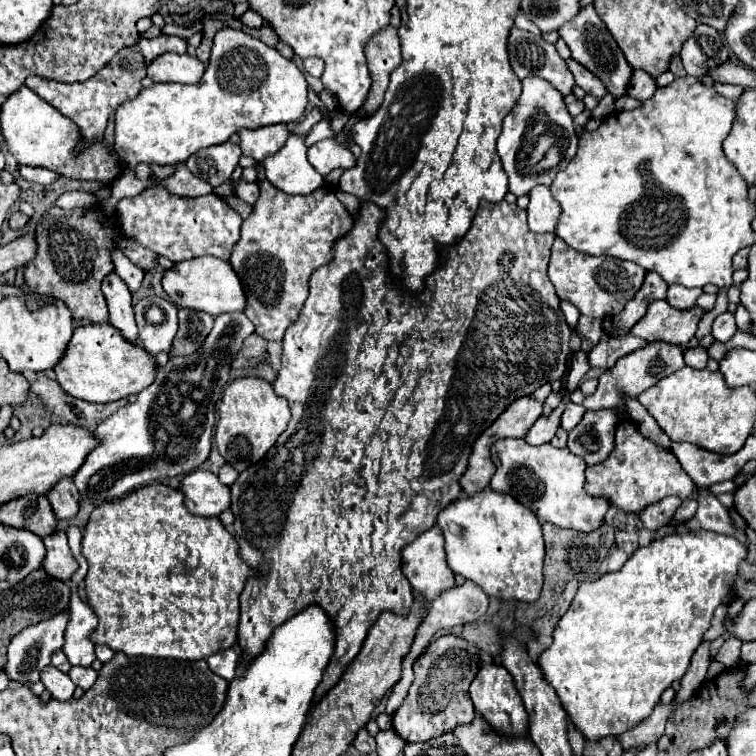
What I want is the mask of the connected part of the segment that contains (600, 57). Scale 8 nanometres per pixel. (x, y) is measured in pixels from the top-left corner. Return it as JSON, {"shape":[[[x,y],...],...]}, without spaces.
{"shape":[[[587,4],[587,6],[581,10],[581,14],[577,14],[577,18],[573,18],[573,22],[565,24],[565,26],[559,30],[559,36],[561,36],[561,38],[565,40],[565,44],[569,46],[573,58],[575,58],[579,64],[583,64],[585,68],[589,68],[595,76],[599,76],[599,78],[605,82],[607,90],[609,90],[613,96],[619,98],[619,96],[625,94],[625,88],[627,88],[627,84],[629,84],[629,78],[631,78],[633,70],[631,70],[631,66],[627,64],[627,60],[625,60],[623,52],[619,50],[617,42],[613,40],[611,32],[607,30],[607,26],[603,24],[603,20],[599,18],[599,14],[597,14],[597,10],[595,10],[593,4]]]}

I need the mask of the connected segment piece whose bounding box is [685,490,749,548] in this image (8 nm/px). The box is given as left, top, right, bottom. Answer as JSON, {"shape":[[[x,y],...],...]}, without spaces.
{"shape":[[[701,490],[701,492],[697,492],[697,502],[699,502],[697,514],[685,524],[689,532],[693,532],[693,530],[695,532],[697,530],[721,532],[721,534],[737,538],[743,546],[749,548],[749,538],[747,538],[745,530],[741,530],[733,524],[727,508],[721,506],[721,502],[715,496],[711,496],[707,490]]]}

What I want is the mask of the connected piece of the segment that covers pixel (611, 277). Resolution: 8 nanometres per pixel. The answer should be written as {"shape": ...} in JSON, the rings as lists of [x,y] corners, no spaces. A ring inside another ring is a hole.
{"shape":[[[559,236],[551,248],[549,278],[561,300],[571,302],[585,316],[615,316],[645,282],[645,270],[613,256],[587,256],[567,246]]]}

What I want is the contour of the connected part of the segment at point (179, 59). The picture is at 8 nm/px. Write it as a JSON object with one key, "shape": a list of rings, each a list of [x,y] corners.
{"shape":[[[175,52],[161,54],[147,68],[147,76],[153,82],[177,82],[177,84],[197,84],[203,78],[203,72],[205,66],[197,62],[197,58]]]}

